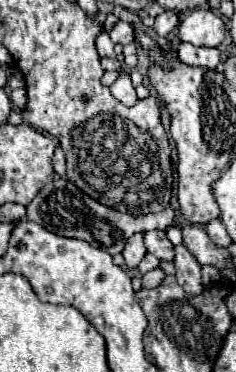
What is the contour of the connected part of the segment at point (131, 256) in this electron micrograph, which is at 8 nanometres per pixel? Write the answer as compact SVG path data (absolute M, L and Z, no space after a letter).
M134 233L128 241L126 241L126 247L122 251L124 259L126 259L126 265L130 269L138 267L138 263L144 259L146 255L146 247L144 247L144 235L142 233Z

